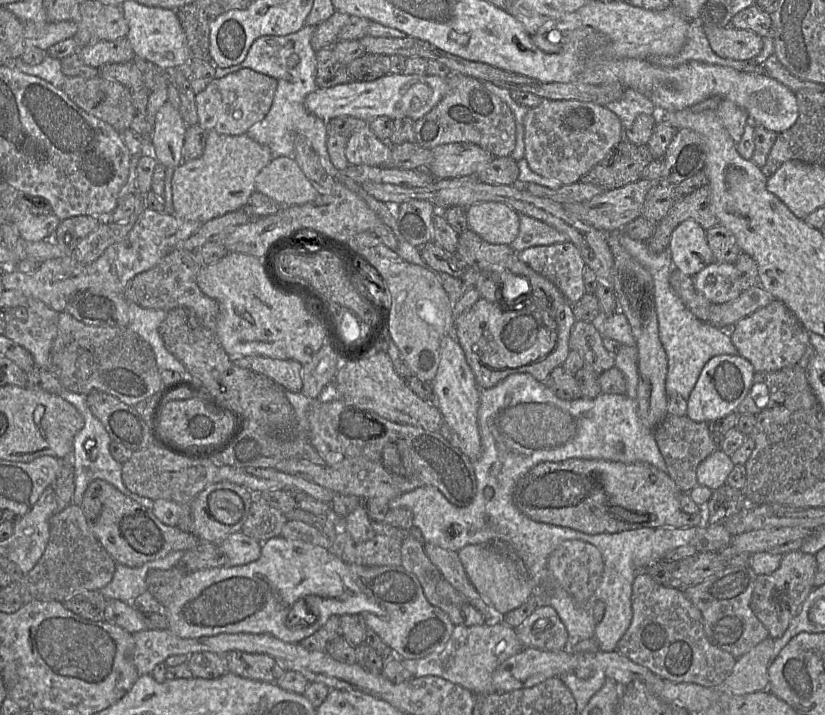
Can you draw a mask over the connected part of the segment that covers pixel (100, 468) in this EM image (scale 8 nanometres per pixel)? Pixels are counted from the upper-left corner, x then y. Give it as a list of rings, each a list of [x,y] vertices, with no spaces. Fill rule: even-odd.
[[[64,389],[60,396],[71,403],[83,416],[84,426],[75,435],[73,442],[74,454],[74,472],[75,472],[75,491],[73,494],[72,504],[80,506],[83,500],[85,491],[89,484],[97,479],[107,481],[117,488],[124,495],[130,497],[142,506],[151,509],[154,501],[141,497],[140,495],[129,490],[122,479],[122,464],[116,461],[110,453],[110,444],[112,442],[109,434],[104,428],[103,424],[92,414],[87,405],[87,395],[74,393]]]

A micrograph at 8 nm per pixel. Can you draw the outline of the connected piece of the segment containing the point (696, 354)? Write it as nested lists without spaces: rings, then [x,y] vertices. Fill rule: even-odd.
[[[623,231],[616,233],[618,233],[621,246],[643,265],[653,278],[659,339],[668,360],[666,393],[668,397],[681,396],[687,401],[701,370],[712,357],[738,354],[737,349],[731,341],[729,330],[720,329],[709,322],[696,318],[673,291],[669,278],[671,272],[674,270],[674,265],[669,246],[663,252],[654,254],[650,252],[646,242],[634,240]]]

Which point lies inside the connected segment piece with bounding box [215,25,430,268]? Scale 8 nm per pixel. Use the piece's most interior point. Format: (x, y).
(287, 117)

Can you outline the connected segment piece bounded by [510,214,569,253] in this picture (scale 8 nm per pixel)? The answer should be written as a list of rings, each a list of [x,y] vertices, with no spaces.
[[[519,214],[520,228],[517,237],[510,244],[518,253],[533,246],[547,246],[569,241],[569,237],[546,223],[525,214]]]

